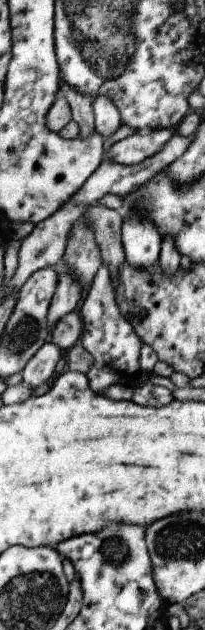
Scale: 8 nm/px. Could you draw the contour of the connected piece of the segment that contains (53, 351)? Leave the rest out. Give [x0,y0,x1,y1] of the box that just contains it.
[22,342,61,388]

